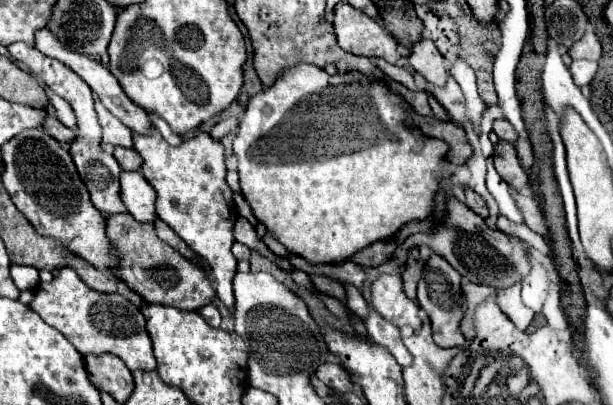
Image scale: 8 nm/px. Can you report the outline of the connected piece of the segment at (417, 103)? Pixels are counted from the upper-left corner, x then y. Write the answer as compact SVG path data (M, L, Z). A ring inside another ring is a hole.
M390 81L390 83L392 83L392 87L398 89L398 91L402 93L402 97L416 109L416 113L420 113L420 115L432 115L432 109L430 109L430 105L428 105L428 95L426 95L424 91L410 91L410 89L406 89L406 87L400 85L400 83L394 83L394 81Z

